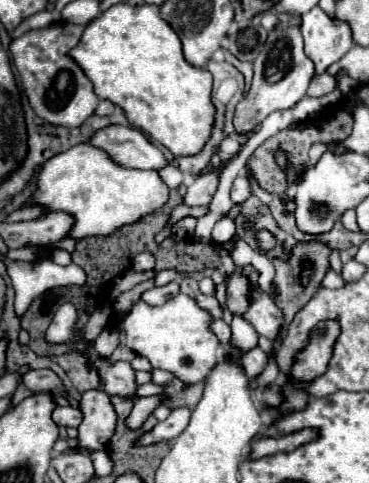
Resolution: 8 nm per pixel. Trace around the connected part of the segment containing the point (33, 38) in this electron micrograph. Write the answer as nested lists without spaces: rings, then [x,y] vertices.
[[[61,21],[51,27],[27,31],[25,35],[13,39],[9,45],[31,107],[41,119],[53,125],[79,127],[87,117],[93,115],[95,107],[99,105],[99,97],[95,95],[91,81],[85,77],[83,69],[67,55],[67,51],[79,43],[83,29],[85,25]]]

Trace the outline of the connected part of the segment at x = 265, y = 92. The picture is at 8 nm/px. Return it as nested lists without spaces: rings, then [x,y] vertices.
[[[285,15],[281,17],[281,23],[275,27],[275,31],[269,33],[265,47],[253,61],[253,83],[245,99],[237,105],[233,125],[237,133],[249,133],[255,131],[255,127],[273,111],[279,109],[291,109],[301,99],[307,97],[307,87],[313,77],[313,63],[303,53],[303,37],[299,33],[299,17]]]

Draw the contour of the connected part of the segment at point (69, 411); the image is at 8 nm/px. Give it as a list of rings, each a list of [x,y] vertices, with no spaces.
[[[55,407],[53,409],[53,421],[57,423],[57,425],[63,425],[63,427],[79,427],[79,423],[81,423],[81,411],[79,409],[75,409],[75,407]]]

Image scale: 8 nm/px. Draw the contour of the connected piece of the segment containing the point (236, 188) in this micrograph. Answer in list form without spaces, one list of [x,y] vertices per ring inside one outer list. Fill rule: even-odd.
[[[237,177],[237,179],[233,181],[231,201],[233,201],[233,203],[243,203],[249,195],[251,195],[251,183],[249,183],[249,177]]]

